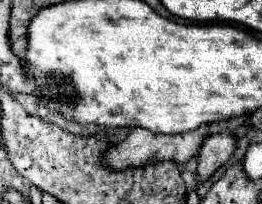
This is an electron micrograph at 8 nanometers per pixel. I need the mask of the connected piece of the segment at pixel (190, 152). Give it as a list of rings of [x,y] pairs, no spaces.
[[[202,125],[202,127],[182,133],[182,135],[152,133],[148,129],[132,129],[124,143],[118,143],[108,149],[106,163],[110,163],[110,167],[116,167],[118,171],[126,169],[126,167],[140,167],[146,161],[166,161],[168,159],[168,161],[176,161],[176,163],[186,163],[198,153],[202,141],[206,139],[206,133],[208,133],[208,125]]]

